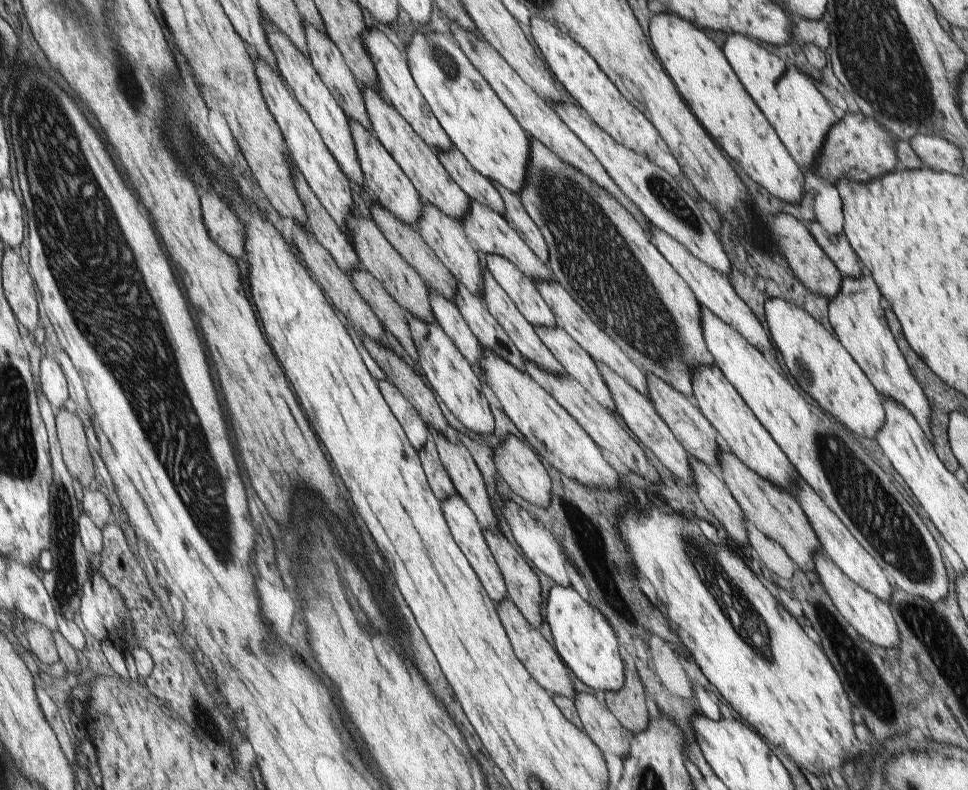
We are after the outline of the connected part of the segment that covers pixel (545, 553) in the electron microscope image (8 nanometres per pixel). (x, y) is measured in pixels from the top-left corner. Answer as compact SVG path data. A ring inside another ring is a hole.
M504 500L501 513L512 530L514 540L526 553L526 558L542 571L546 578L556 582L558 586L570 586L566 564L570 562L561 543L546 528L532 521L528 511L516 502Z

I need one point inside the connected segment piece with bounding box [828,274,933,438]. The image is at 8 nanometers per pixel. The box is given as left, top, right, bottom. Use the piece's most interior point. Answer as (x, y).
(856, 317)

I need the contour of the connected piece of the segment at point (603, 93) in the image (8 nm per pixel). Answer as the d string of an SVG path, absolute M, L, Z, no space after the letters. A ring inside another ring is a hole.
M532 18L530 26L534 42L538 44L538 49L542 50L542 56L549 63L550 70L554 70L556 78L571 95L573 101L584 108L597 126L612 135L613 139L616 139L622 146L648 158L650 162L656 163L676 178L680 174L680 166L669 144L665 142L661 134L658 134L658 130L644 117L644 114L622 96L615 84L598 67L594 58L580 44L577 44L576 40L562 34L550 22Z

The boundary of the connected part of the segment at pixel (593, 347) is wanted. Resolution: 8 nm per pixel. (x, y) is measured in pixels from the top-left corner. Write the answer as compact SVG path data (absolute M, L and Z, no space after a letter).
M540 280L540 282L535 282L535 286L544 302L546 302L546 305L552 310L558 327L568 331L569 334L574 334L574 338L578 338L578 344L586 346L586 350L590 350L590 355L596 362L602 362L604 366L608 366L608 368L614 370L626 383L630 383L633 387L636 387L643 395L650 394L648 376L606 332L603 332L590 319L590 316L578 306L576 300L572 300L572 296L557 281Z

